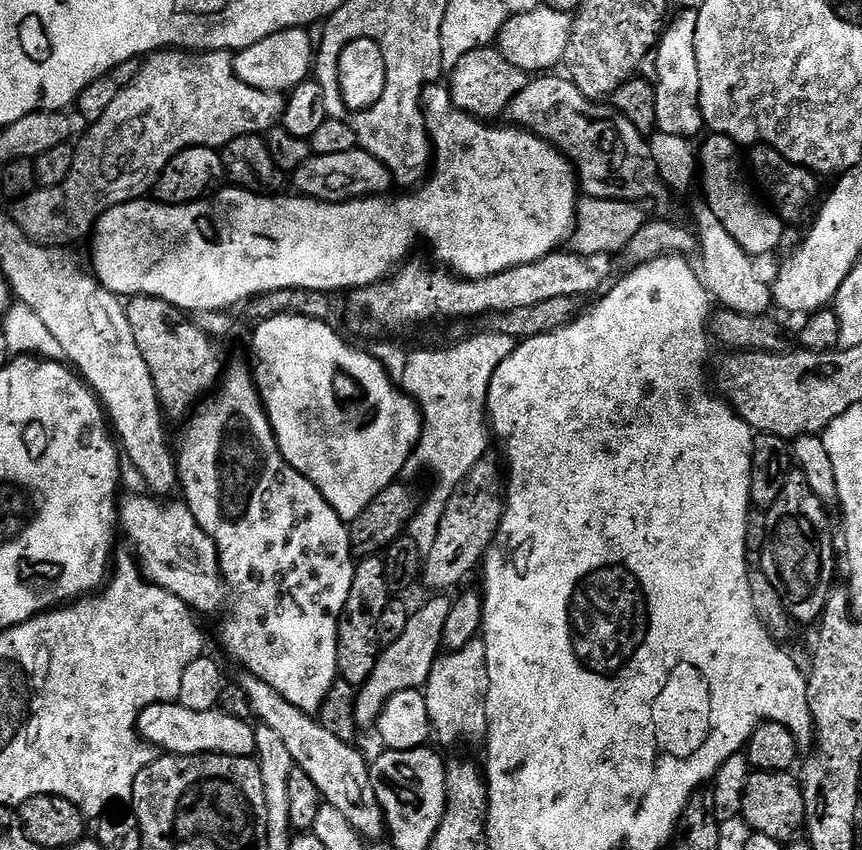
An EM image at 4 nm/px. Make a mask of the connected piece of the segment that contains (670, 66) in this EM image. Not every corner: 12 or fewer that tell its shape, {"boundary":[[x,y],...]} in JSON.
{"boundary":[[698,11],[673,15],[654,49],[656,126],[695,138]]}

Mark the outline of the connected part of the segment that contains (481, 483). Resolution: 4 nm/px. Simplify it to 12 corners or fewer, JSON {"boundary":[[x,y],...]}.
{"boundary":[[479,460],[422,560],[436,594],[481,567],[505,507],[501,465]]}

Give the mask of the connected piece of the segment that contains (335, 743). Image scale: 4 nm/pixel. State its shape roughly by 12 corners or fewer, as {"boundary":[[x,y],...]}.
{"boundary":[[266,682],[244,692],[323,803],[357,833],[385,823],[369,761]]}

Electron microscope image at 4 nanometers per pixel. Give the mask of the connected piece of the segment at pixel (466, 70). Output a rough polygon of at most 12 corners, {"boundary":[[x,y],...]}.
{"boundary":[[492,46],[447,76],[454,106],[481,122],[503,117],[529,73]]}

